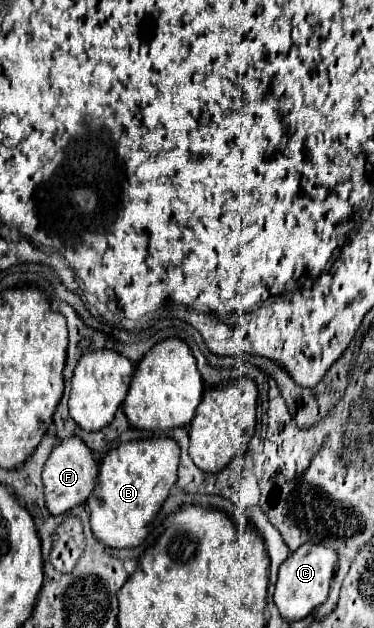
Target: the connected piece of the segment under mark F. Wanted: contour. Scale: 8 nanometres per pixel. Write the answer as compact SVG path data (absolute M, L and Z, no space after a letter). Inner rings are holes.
M79 437L63 439L49 455L43 467L43 487L45 487L45 505L51 515L61 515L75 505L87 501L89 493L95 487L97 477L97 463L93 461L91 449Z

